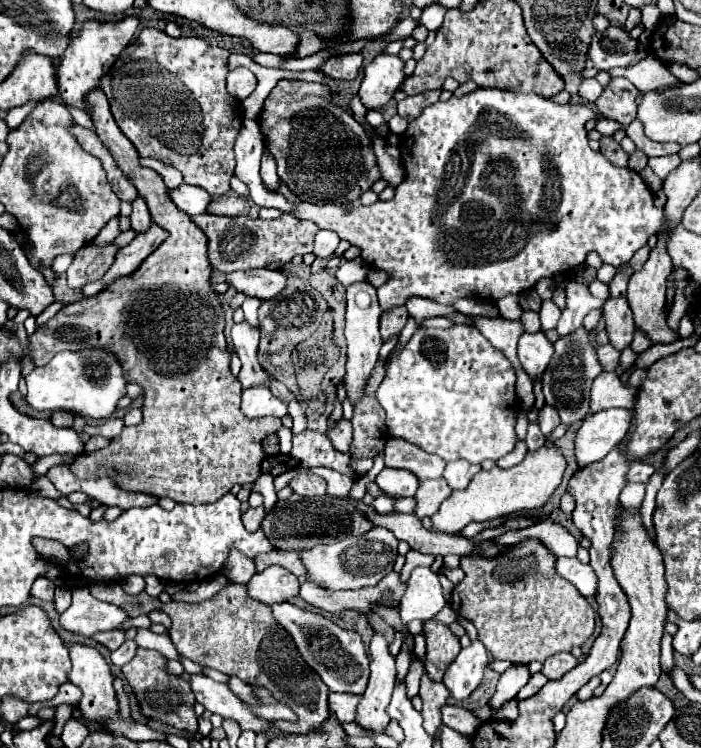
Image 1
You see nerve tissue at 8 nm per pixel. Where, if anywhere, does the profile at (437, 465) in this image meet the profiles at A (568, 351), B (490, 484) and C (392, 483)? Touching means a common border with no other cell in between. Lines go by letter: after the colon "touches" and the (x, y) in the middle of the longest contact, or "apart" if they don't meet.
A: apart
B: apart
C: touches (405, 469)

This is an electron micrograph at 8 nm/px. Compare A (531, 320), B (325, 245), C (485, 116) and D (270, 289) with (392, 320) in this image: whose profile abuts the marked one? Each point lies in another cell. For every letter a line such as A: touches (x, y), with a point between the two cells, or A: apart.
A: apart
B: apart
C: touches (393, 309)
D: apart

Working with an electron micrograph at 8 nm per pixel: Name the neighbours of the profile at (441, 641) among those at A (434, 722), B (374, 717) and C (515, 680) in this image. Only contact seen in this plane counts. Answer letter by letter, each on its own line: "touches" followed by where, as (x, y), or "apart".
A: touches (431, 677)
B: apart
C: apart

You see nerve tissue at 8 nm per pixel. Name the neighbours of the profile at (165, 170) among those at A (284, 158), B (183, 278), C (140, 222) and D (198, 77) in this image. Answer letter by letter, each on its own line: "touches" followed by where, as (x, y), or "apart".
A: apart
B: touches (155, 172)
C: apart
D: touches (166, 163)

